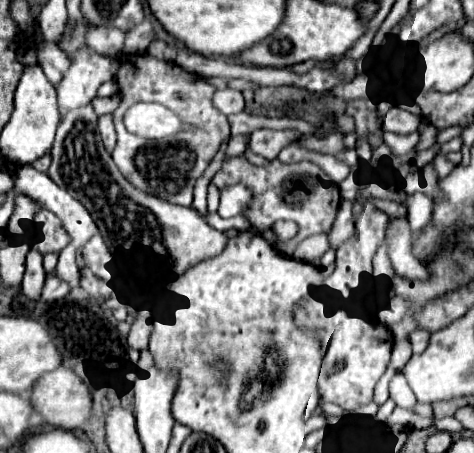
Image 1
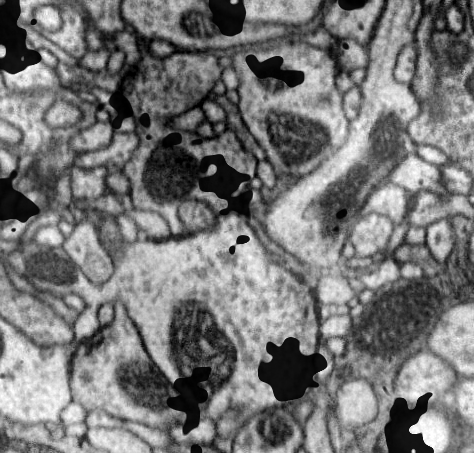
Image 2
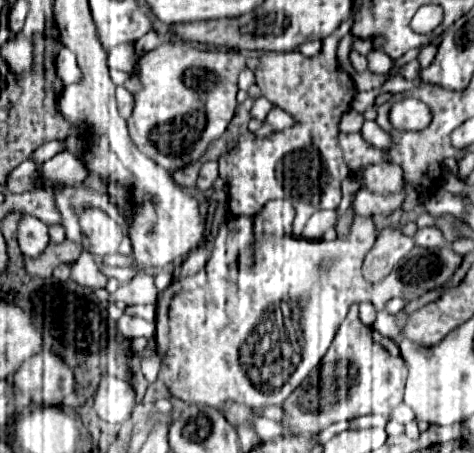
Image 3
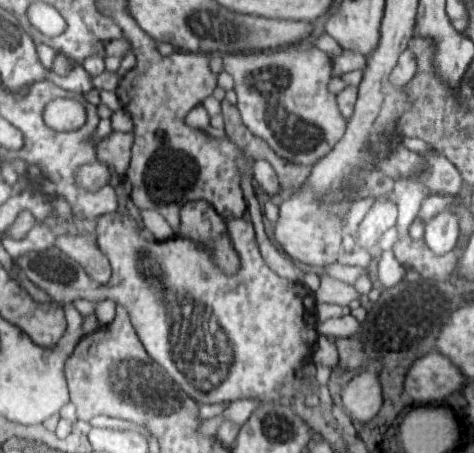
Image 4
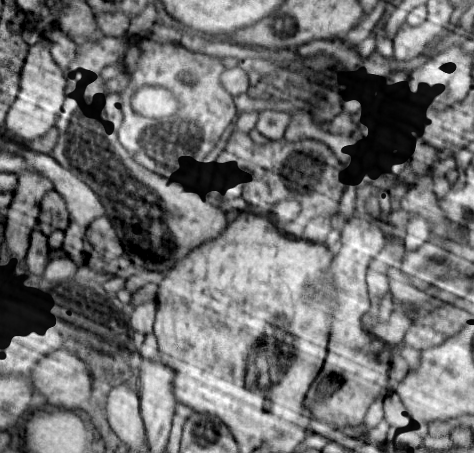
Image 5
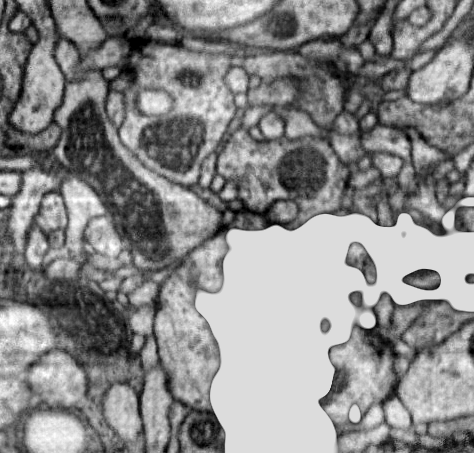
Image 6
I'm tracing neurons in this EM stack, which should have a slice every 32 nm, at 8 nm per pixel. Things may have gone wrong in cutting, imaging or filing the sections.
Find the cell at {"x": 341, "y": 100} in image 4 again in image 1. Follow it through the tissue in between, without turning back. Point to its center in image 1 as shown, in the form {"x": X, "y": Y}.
{"x": 106, "y": 122}

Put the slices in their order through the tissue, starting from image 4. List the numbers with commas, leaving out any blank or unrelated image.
4, 3, 2, 6, 5, 1

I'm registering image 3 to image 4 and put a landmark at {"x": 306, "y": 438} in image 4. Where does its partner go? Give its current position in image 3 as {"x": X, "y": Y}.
{"x": 167, "y": 438}

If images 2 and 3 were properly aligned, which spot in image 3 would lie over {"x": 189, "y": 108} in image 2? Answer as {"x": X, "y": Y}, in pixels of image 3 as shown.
{"x": 284, "y": 108}

